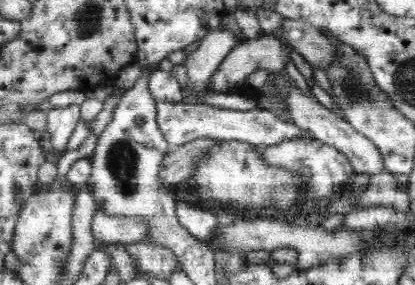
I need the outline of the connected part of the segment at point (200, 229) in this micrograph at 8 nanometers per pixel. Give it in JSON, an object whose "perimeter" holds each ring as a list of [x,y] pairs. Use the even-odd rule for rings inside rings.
{"perimeter":[[[178,200],[175,204],[178,221],[194,237],[201,239],[204,243],[213,238],[213,233],[219,228],[220,223],[212,212],[185,201]]]}

